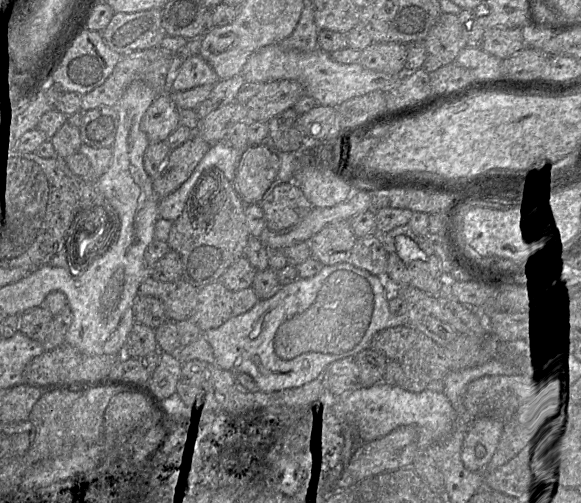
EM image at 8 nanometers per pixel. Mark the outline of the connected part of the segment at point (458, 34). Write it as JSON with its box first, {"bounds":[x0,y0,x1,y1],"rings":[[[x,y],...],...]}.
{"bounds":[422,13,467,73],"rings":[[[442,13],[423,44],[426,49],[426,59],[422,68],[428,73],[455,62],[460,51],[467,47],[458,16]]]}

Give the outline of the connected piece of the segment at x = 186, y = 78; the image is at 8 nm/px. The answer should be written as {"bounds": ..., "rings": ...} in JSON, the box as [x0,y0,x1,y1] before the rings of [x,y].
{"bounds":[172,55,219,91],"rings":[[[199,55],[183,59],[172,84],[173,91],[190,90],[205,84],[215,85],[219,78],[213,68]]]}

